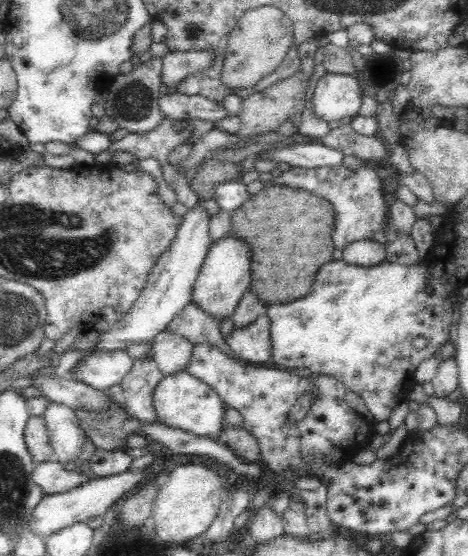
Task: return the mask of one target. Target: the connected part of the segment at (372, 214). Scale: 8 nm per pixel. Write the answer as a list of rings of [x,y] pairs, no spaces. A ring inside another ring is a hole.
[[[362,161],[358,168],[352,168],[343,163],[324,165],[316,168],[291,167],[286,172],[279,172],[272,182],[276,185],[300,187],[324,199],[330,200],[336,211],[336,230],[334,230],[334,247],[343,252],[350,244],[359,240],[372,240],[376,232],[383,232],[388,222],[389,207],[382,196],[380,174],[378,170]]]

